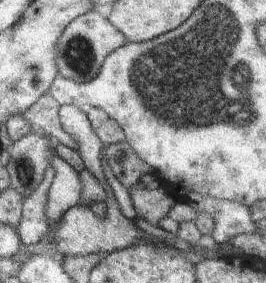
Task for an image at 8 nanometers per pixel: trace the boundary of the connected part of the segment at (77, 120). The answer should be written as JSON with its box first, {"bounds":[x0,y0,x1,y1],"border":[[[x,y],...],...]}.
{"bounds":[59,105,107,188],"border":[[[62,105],[59,110],[59,119],[63,129],[77,142],[77,150],[87,168],[107,188],[107,182],[101,159],[103,158],[104,144],[91,129],[88,117],[75,105]]]}

